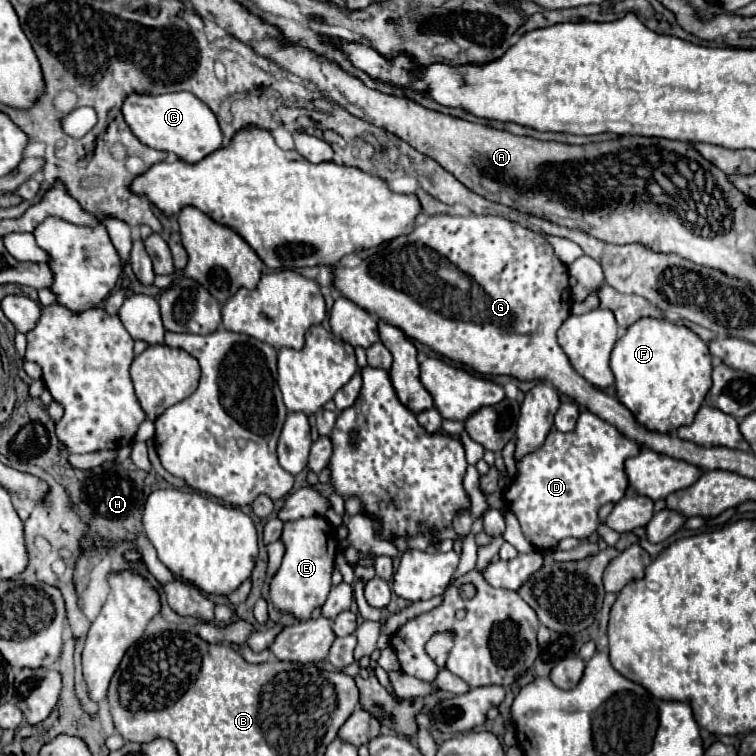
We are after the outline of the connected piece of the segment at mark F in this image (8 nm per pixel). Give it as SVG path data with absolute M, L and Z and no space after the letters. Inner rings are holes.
M642 317L626 329L610 353L616 395L650 431L672 433L694 421L712 383L710 359L708 345L692 329L666 319Z

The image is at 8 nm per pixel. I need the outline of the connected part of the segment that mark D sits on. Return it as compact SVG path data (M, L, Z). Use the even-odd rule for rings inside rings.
M582 411L576 423L576 429L570 433L562 433L552 429L546 435L546 441L540 449L524 455L522 459L516 459L518 475L510 481L510 485L504 489L504 499L510 503L510 511L520 521L522 533L528 539L528 543L536 551L548 551L558 541L566 537L590 537L598 527L598 511L608 501L620 501L626 495L628 489L628 477L624 471L624 461L638 455L640 445L632 439L626 439L616 427L610 427L610 423L598 419L598 415L590 411Z

